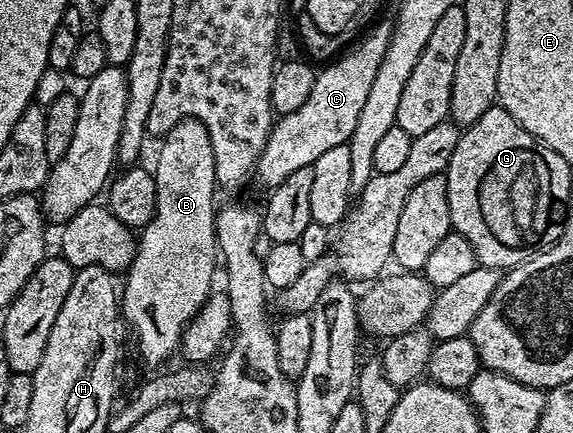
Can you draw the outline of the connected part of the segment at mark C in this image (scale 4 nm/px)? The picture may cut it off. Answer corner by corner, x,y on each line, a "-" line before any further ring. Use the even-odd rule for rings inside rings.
391,23
380,24
365,40
358,41
353,48
351,45
339,58
325,63
321,67
324,69
316,72
313,90
306,102
273,123
272,133
268,135
254,173
255,179
265,184
265,189
278,187
290,178
290,174
294,174
294,170
302,170
302,166
312,166
321,154
330,150
330,146
342,146
348,142
350,134
354,134
358,113
370,94
370,86
374,86
378,66
382,66
392,30

